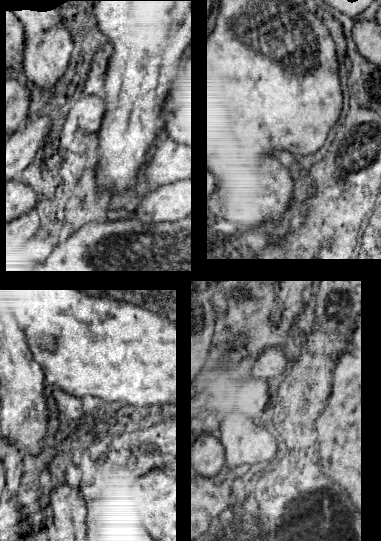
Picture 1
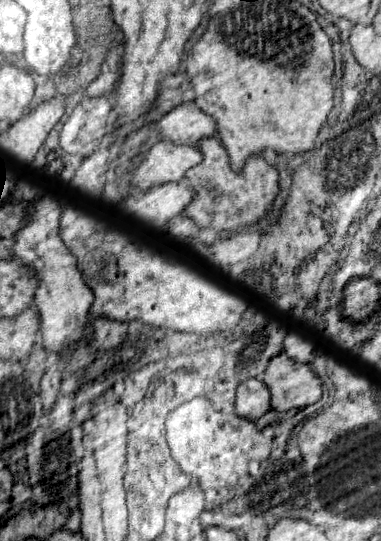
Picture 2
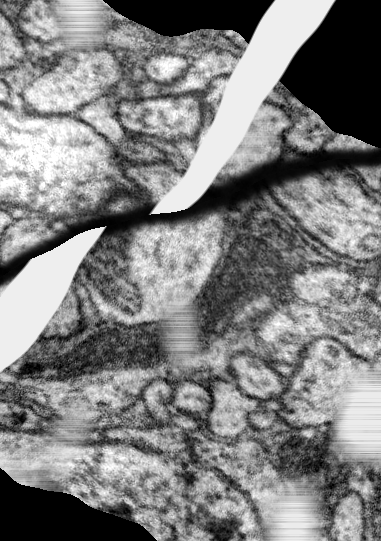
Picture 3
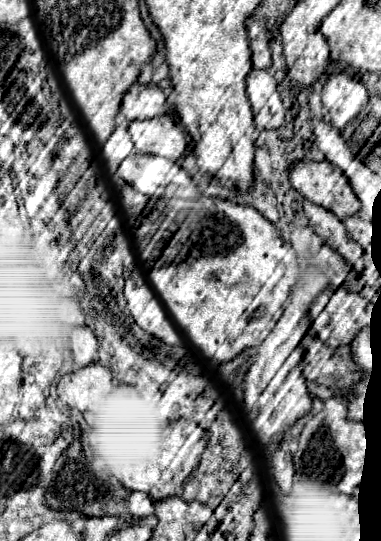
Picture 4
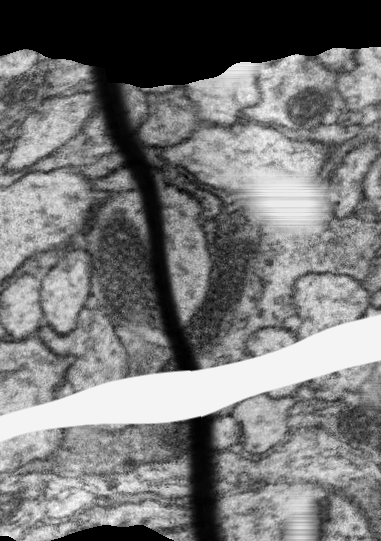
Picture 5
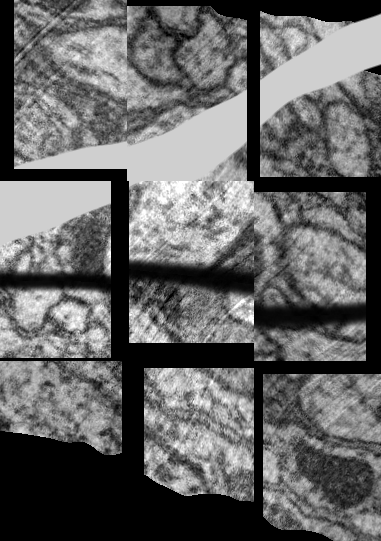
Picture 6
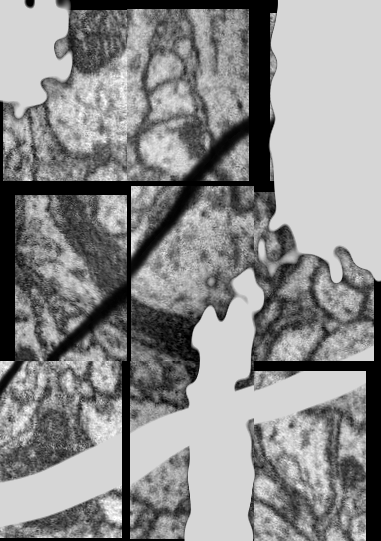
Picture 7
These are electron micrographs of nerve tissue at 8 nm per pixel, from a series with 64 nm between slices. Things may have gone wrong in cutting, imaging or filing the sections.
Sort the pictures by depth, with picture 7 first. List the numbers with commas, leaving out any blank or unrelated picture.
7, 3, 5, 6, 4, 1, 2

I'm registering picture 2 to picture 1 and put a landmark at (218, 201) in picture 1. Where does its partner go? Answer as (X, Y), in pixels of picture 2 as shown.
(207, 212)

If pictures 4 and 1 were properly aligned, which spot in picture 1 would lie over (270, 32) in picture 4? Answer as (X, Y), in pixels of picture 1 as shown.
(83, 52)

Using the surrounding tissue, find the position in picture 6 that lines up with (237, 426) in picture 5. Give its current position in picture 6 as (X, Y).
(51, 308)

